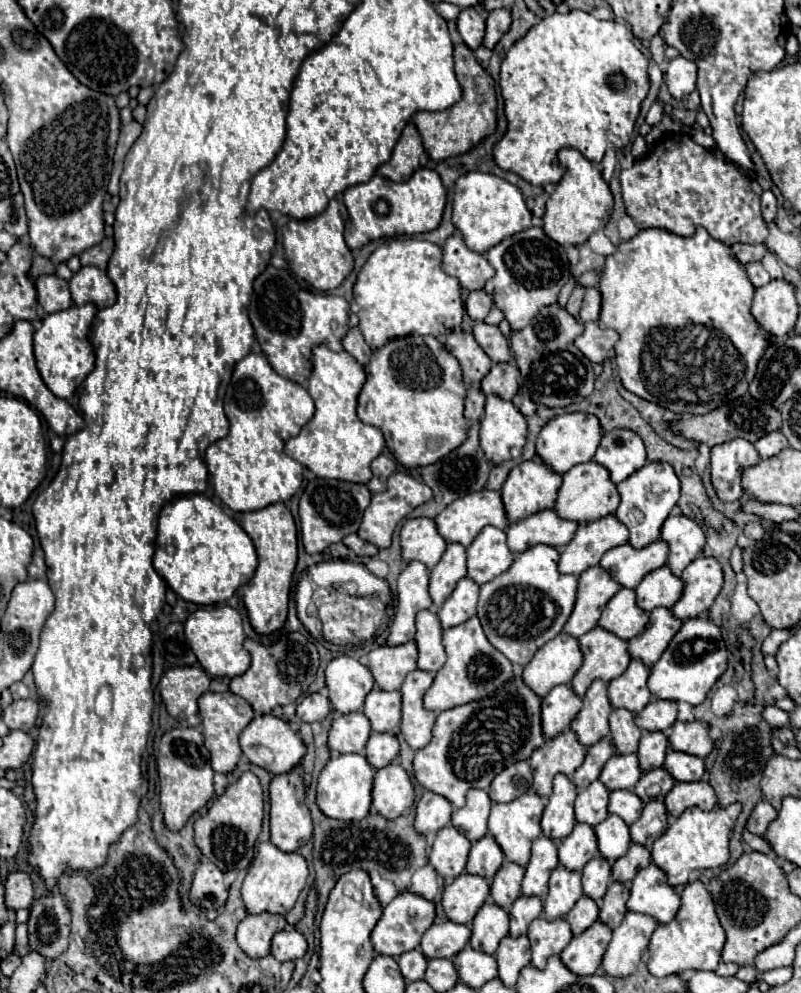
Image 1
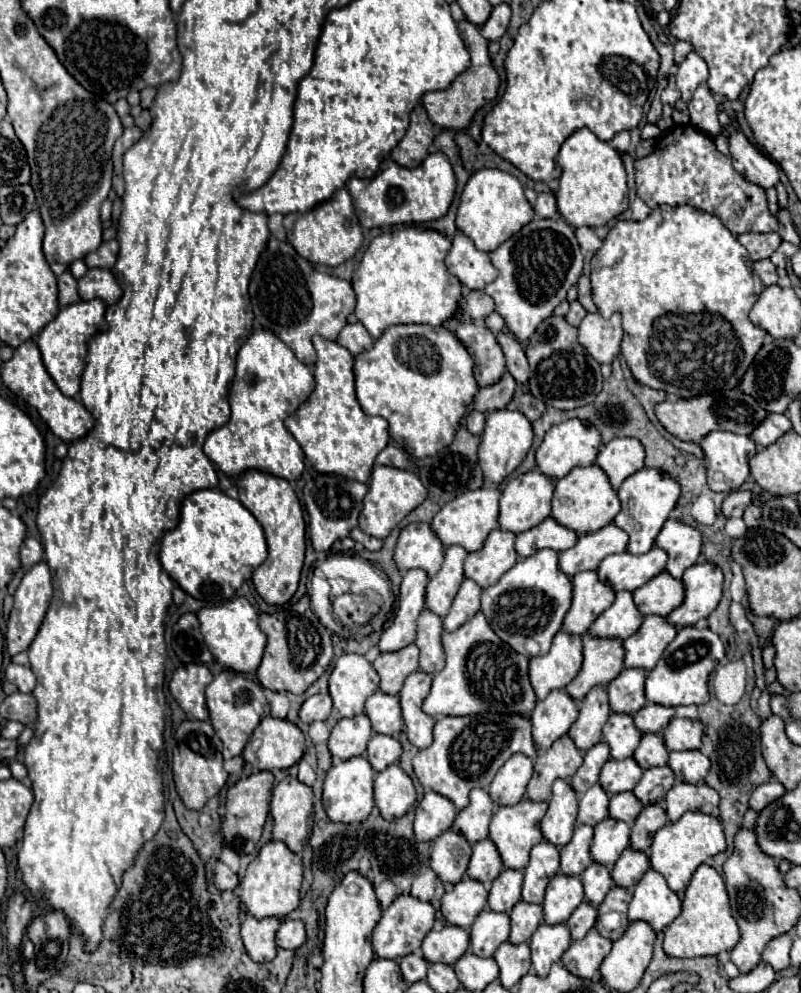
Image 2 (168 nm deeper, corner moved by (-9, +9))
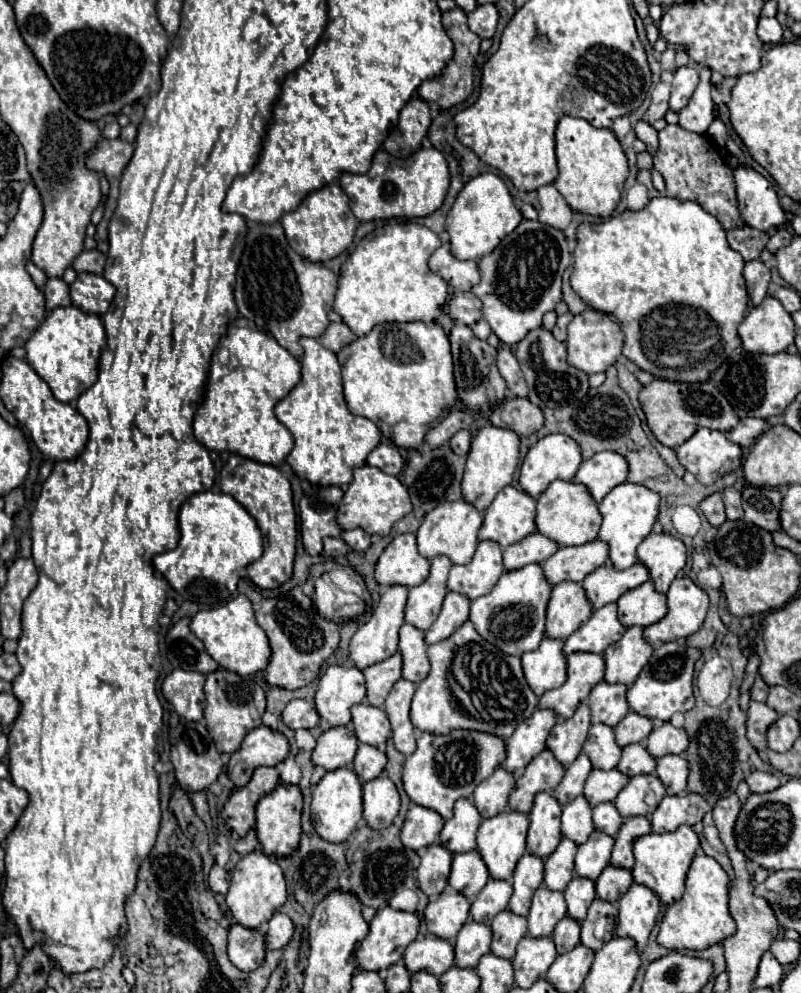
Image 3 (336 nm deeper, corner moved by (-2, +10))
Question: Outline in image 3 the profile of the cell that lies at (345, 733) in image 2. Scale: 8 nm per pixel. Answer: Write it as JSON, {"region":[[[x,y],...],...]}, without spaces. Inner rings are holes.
{"region":[[[348,726],[330,728],[318,738],[316,748],[312,752],[312,764],[322,766],[328,772],[336,768],[346,768],[352,764],[356,748],[356,734]]]}

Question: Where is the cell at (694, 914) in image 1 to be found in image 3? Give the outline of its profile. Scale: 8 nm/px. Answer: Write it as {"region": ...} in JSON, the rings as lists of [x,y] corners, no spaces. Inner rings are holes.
{"region":[[[698,852],[690,864],[686,876],[686,892],[684,896],[668,906],[660,930],[658,930],[658,944],[670,950],[704,950],[736,932],[736,924],[728,912],[728,890],[730,890],[730,876],[726,870],[712,858]]]}

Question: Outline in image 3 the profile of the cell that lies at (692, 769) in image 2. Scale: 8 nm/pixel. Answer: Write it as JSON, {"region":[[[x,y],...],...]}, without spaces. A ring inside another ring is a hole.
{"region":[[[662,756],[656,760],[656,774],[666,786],[668,796],[678,796],[686,792],[688,762],[682,756]]]}

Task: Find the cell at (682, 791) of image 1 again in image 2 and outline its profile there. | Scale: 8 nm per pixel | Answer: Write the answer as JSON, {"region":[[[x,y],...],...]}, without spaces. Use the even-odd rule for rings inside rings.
{"region":[[[679,781],[667,793],[665,805],[667,805],[667,817],[671,821],[677,821],[687,811],[703,811],[709,815],[717,815],[719,795],[715,793],[715,789],[711,789],[705,783],[691,785],[691,783]]]}

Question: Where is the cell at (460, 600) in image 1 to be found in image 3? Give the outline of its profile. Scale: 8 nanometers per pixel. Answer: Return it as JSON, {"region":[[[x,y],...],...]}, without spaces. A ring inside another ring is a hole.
{"region":[[[448,592],[438,620],[430,626],[430,630],[426,630],[426,636],[424,636],[426,644],[436,644],[452,636],[452,632],[456,632],[456,628],[460,628],[460,624],[468,620],[468,608],[470,608],[470,600],[466,596]]]}

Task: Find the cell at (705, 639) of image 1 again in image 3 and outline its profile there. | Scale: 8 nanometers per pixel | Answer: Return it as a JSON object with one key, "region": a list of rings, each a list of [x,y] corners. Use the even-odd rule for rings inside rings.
{"region":[[[684,642],[656,644],[650,662],[642,668],[636,682],[628,688],[630,710],[650,720],[662,720],[662,722],[668,722],[674,712],[688,712],[694,706],[692,674],[698,658],[700,658],[700,650],[690,648]]]}

